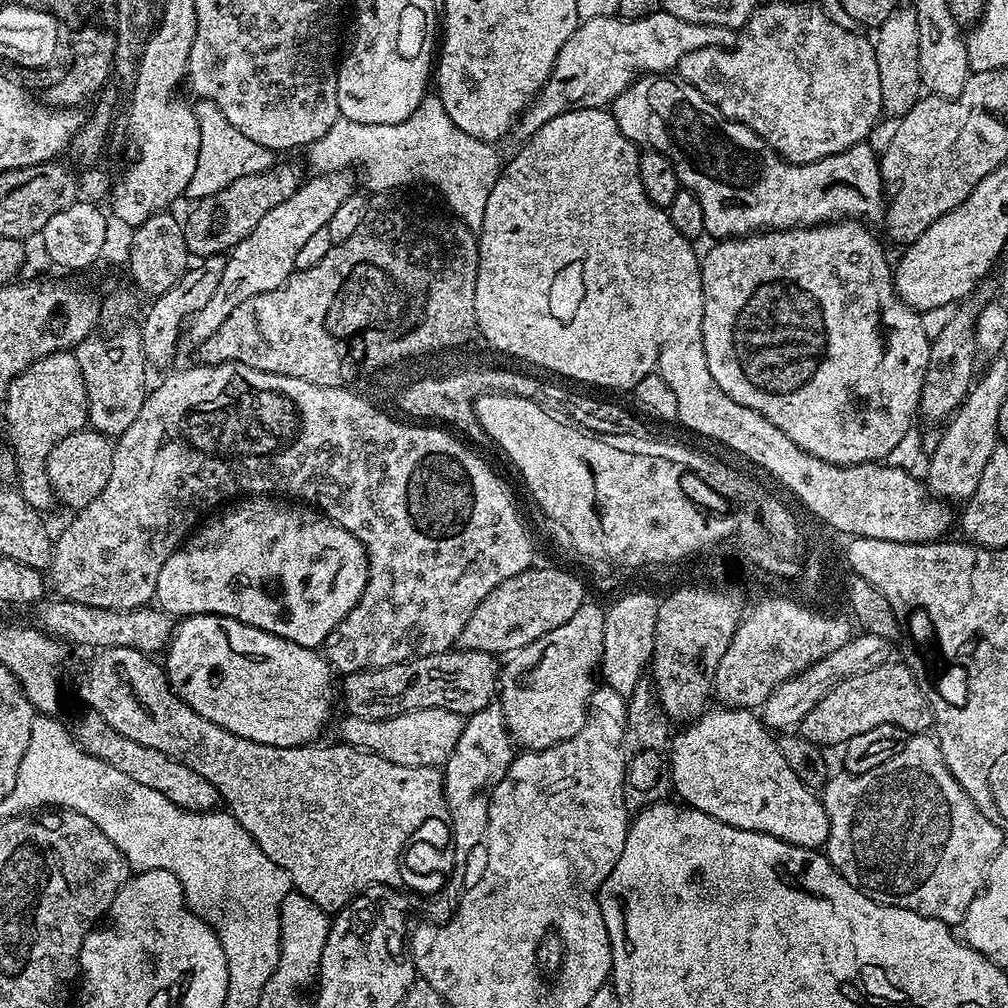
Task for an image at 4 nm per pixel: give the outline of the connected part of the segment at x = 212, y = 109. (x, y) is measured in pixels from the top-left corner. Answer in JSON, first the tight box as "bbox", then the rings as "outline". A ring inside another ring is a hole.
{"bbox":[184,99,274,201],"outline":[[[197,99],[194,107],[200,131],[200,149],[198,166],[194,166],[194,178],[190,178],[190,186],[186,186],[184,191],[184,196],[190,198],[189,201],[205,200],[238,178],[273,167],[274,153],[269,148],[258,146],[258,142],[250,142],[242,130],[234,130],[234,126],[230,126],[230,118],[226,118],[226,114],[222,114],[214,102]]]}

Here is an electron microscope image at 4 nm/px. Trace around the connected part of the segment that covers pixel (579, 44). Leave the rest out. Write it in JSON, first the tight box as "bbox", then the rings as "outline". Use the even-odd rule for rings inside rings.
{"bbox":[514,10,737,136],"outline":[[[663,10],[637,20],[626,20],[619,15],[585,20],[566,38],[566,46],[558,50],[550,78],[521,112],[514,125],[515,135],[533,136],[546,122],[575,108],[611,105],[636,77],[671,73],[679,69],[686,54],[703,48],[731,48],[737,39],[737,33],[729,28],[682,21]]]}

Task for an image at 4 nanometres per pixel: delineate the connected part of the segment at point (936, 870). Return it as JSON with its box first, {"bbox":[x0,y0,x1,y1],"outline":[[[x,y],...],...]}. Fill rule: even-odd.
{"bbox":[822,734,1006,926],"outline":[[[928,734],[909,735],[905,739],[904,745],[898,750],[898,754],[894,754],[894,758],[890,758],[890,762],[882,762],[882,766],[874,766],[874,770],[866,770],[866,774],[850,774],[841,771],[840,776],[829,775],[822,789],[826,818],[830,820],[826,855],[829,862],[838,870],[838,874],[842,874],[842,878],[846,878],[846,882],[850,882],[850,886],[854,886],[862,894],[866,894],[866,898],[886,906],[914,910],[914,914],[929,916],[949,926],[959,926],[970,902],[974,902],[974,898],[984,886],[984,881],[988,879],[988,868],[994,862],[998,850],[1006,843],[1006,836],[998,826],[994,826],[994,822],[990,822],[990,818],[986,818],[986,814],[982,814],[982,810],[978,810],[978,806],[970,794],[966,794],[966,790],[962,790],[962,786],[956,781],[954,774],[950,774],[950,770],[942,758],[939,743],[933,737],[931,740],[930,737],[931,735]]]}

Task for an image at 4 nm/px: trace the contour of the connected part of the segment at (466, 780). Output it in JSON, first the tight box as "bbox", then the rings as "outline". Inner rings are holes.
{"bbox":[442,702,514,869],"outline":[[[493,702],[465,719],[462,738],[458,738],[458,746],[454,746],[450,758],[442,765],[447,821],[452,825],[452,845],[456,847],[454,865],[457,869],[466,867],[468,855],[479,844],[481,847],[485,843],[492,792],[512,765],[513,755],[514,744],[508,735],[506,718],[499,703]]]}

